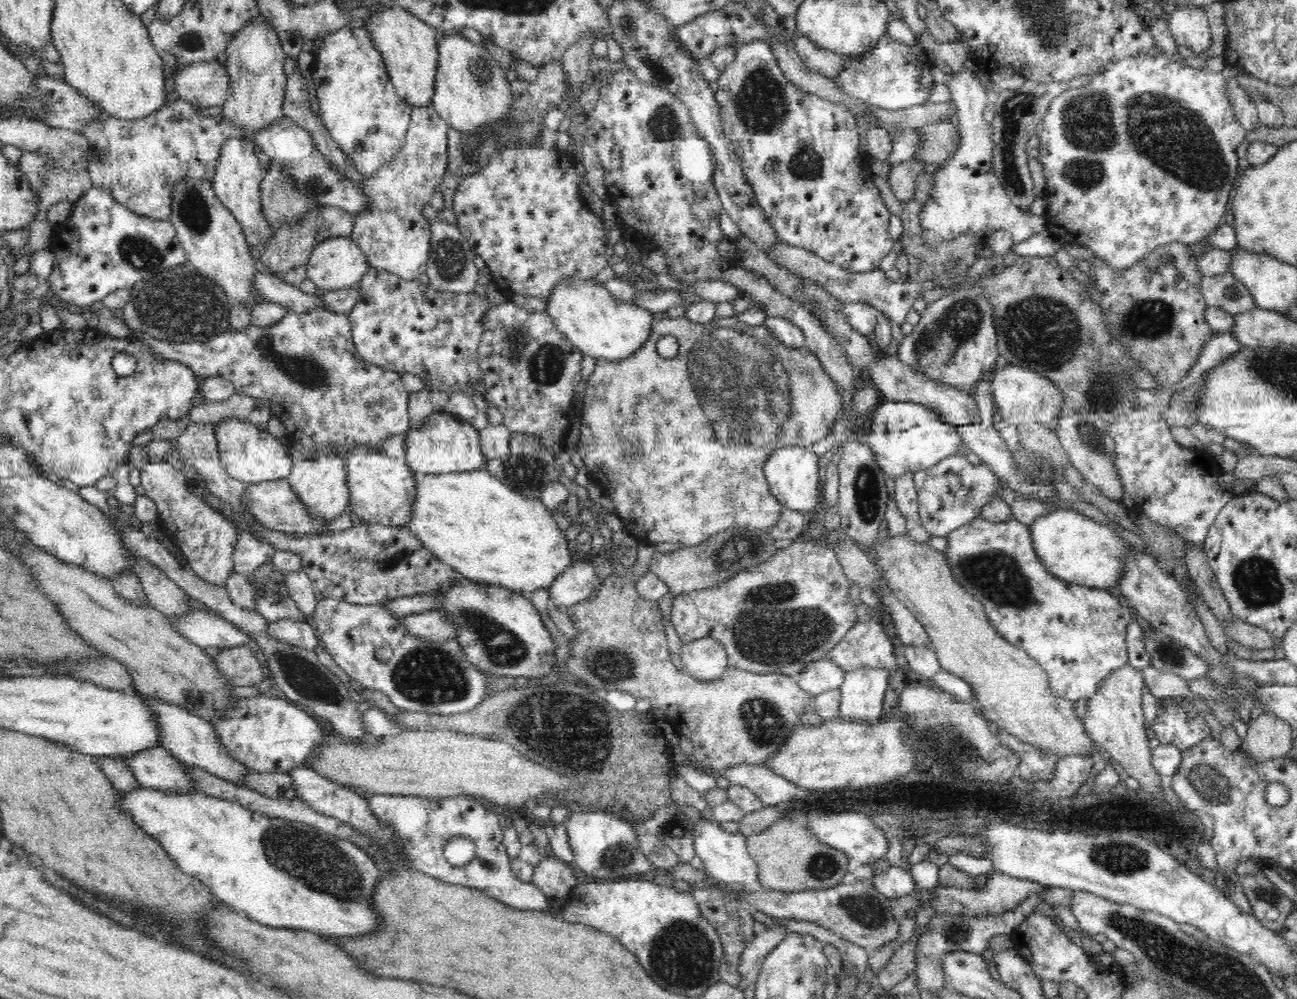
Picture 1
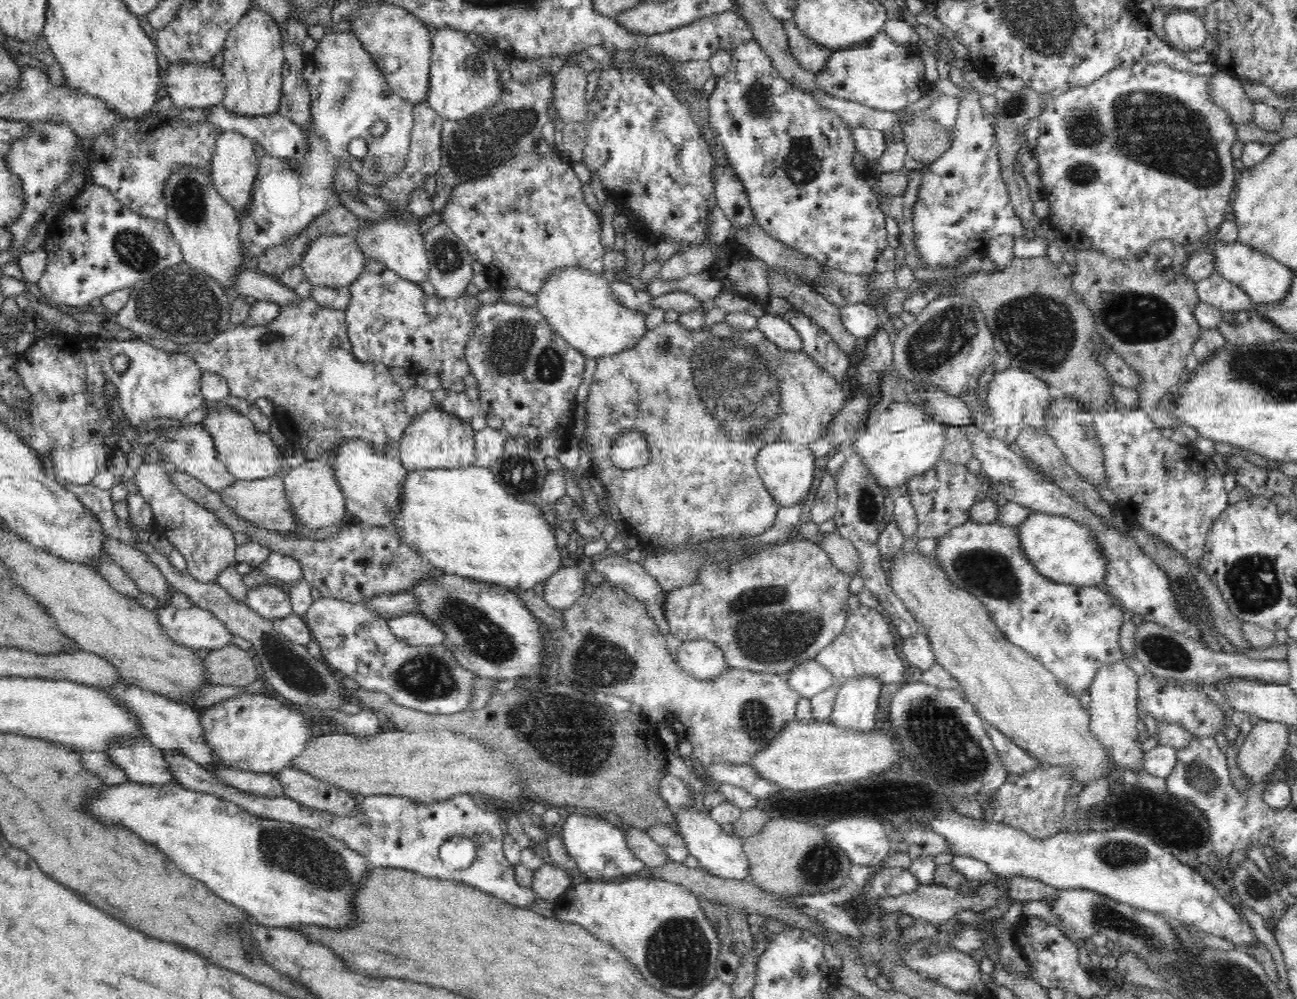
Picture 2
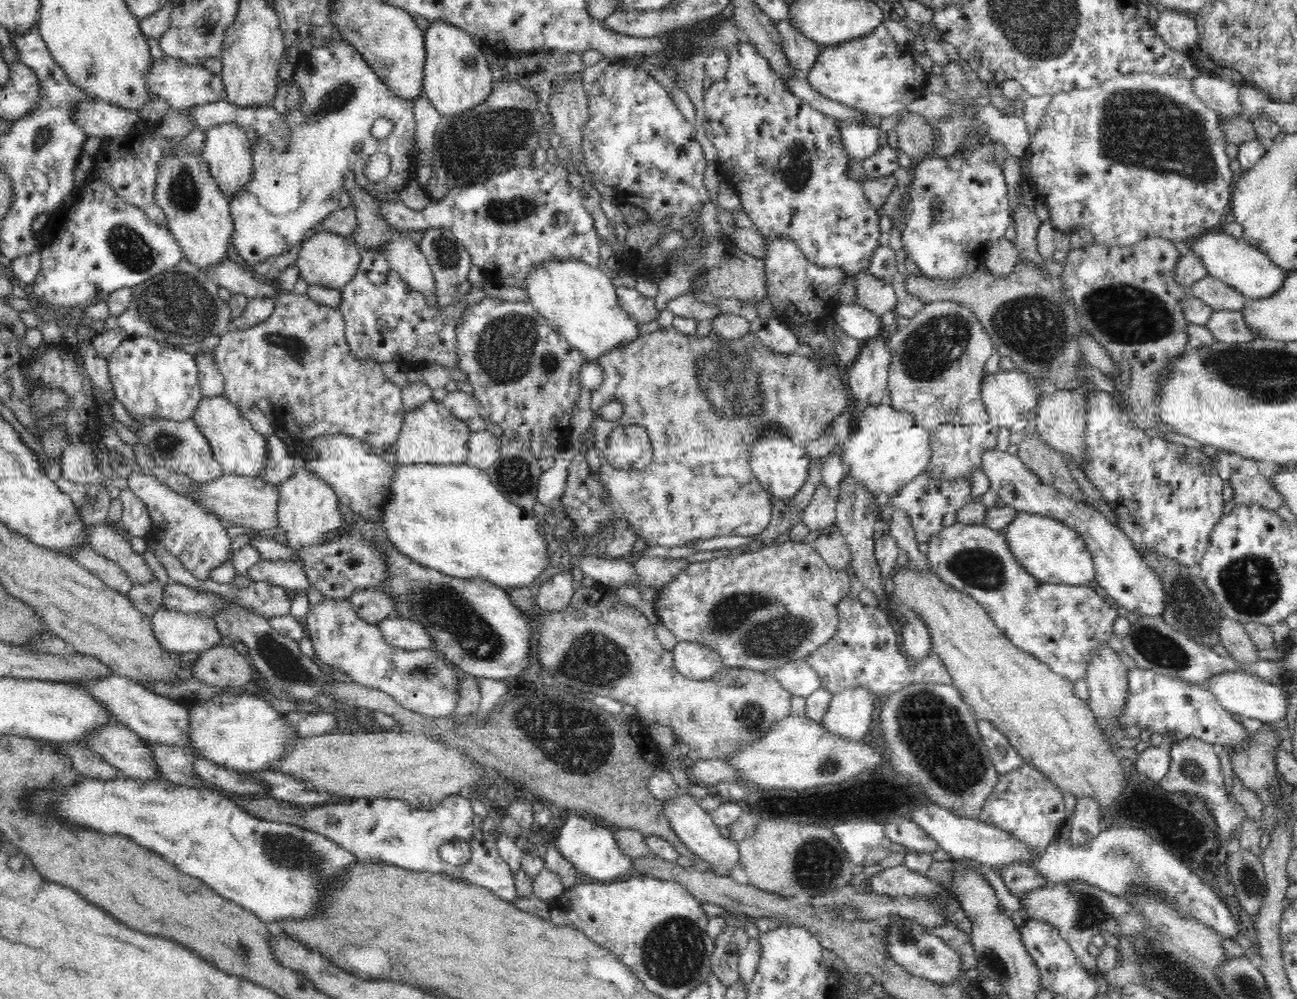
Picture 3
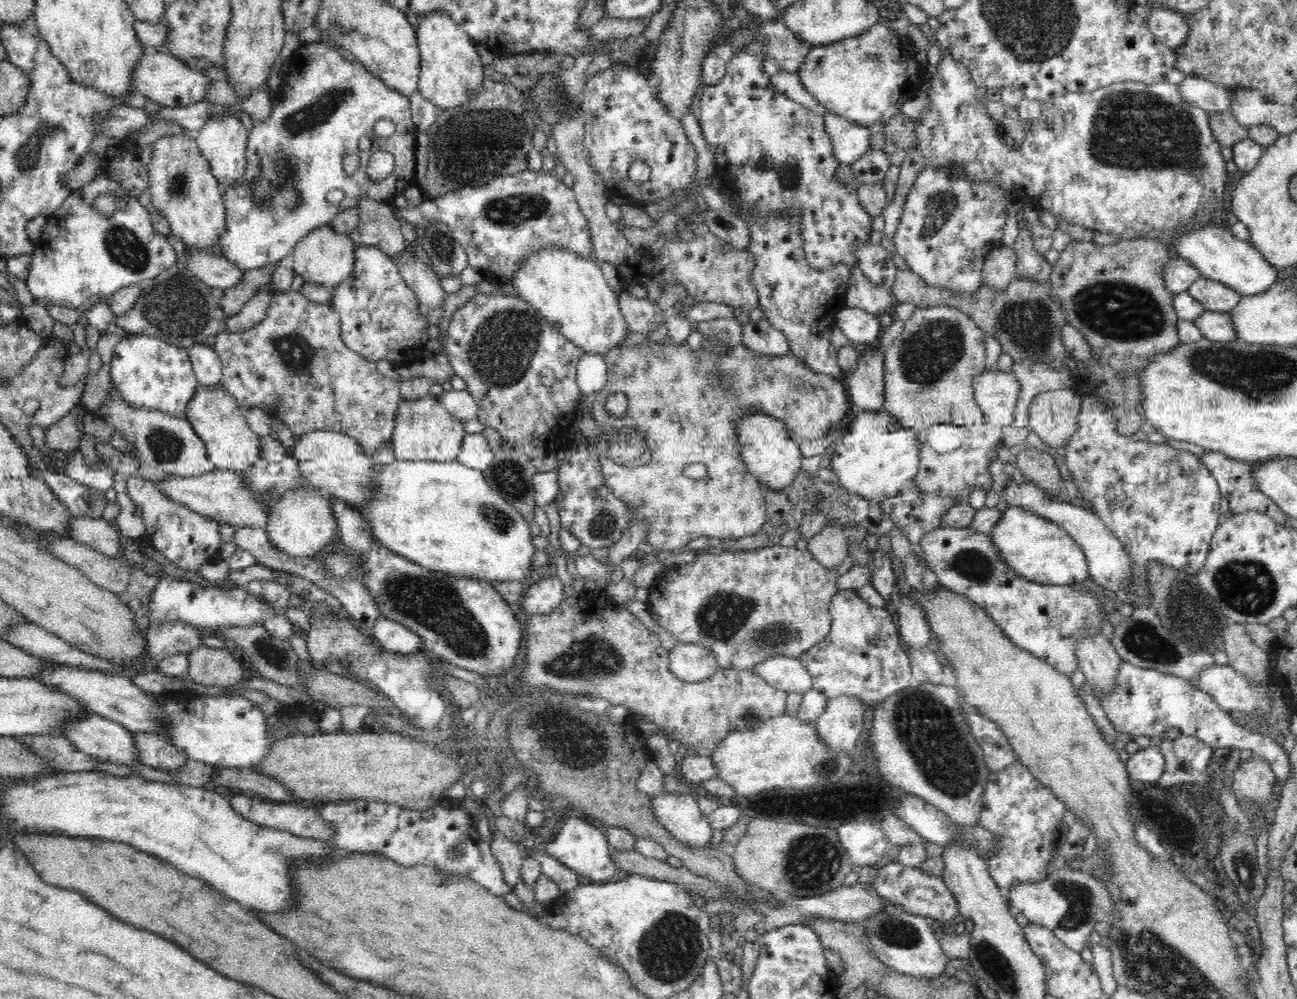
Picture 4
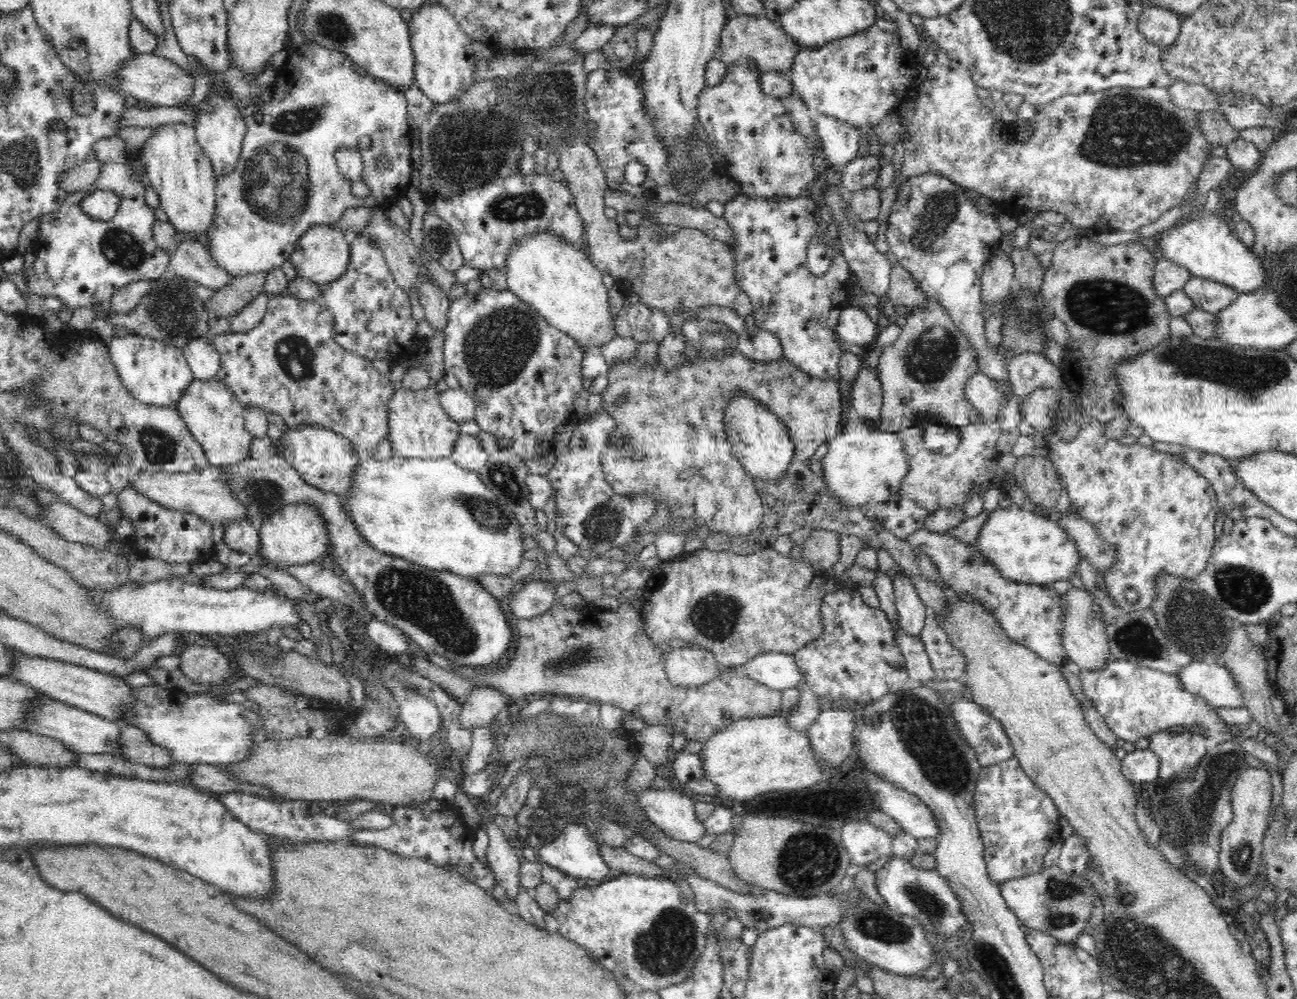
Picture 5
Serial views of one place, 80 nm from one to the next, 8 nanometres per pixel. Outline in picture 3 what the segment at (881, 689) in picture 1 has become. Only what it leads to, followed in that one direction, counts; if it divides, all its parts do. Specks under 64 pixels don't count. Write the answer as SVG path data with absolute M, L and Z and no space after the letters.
M862 685L850 687L845 691L836 693L832 697L828 712L822 718L821 724L826 725L830 731L838 733L838 735L850 737L850 739L862 739L865 734L868 734L868 730L874 724L872 714L874 714L876 697L876 693L872 689Z

